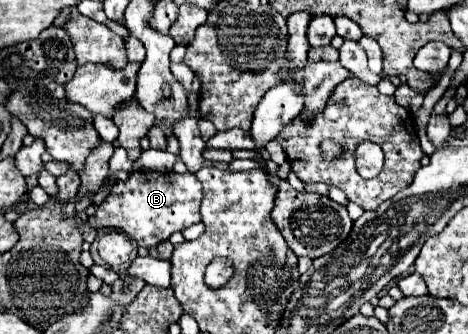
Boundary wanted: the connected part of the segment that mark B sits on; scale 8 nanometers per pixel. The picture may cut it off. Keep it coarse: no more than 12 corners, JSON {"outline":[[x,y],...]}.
{"outline":[[132,172],[88,224],[152,248],[200,222],[190,172]]}

